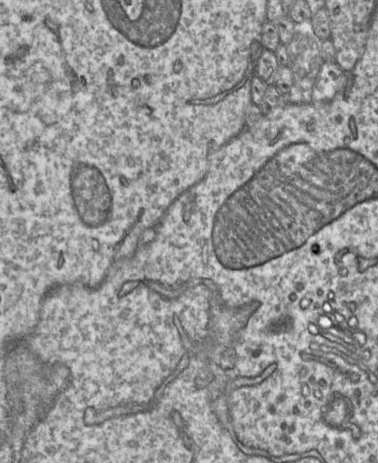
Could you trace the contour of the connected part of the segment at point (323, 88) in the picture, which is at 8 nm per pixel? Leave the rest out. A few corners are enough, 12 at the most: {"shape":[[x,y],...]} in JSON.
{"shape":[[324,61],[310,99],[332,100],[347,84],[336,62]]}

